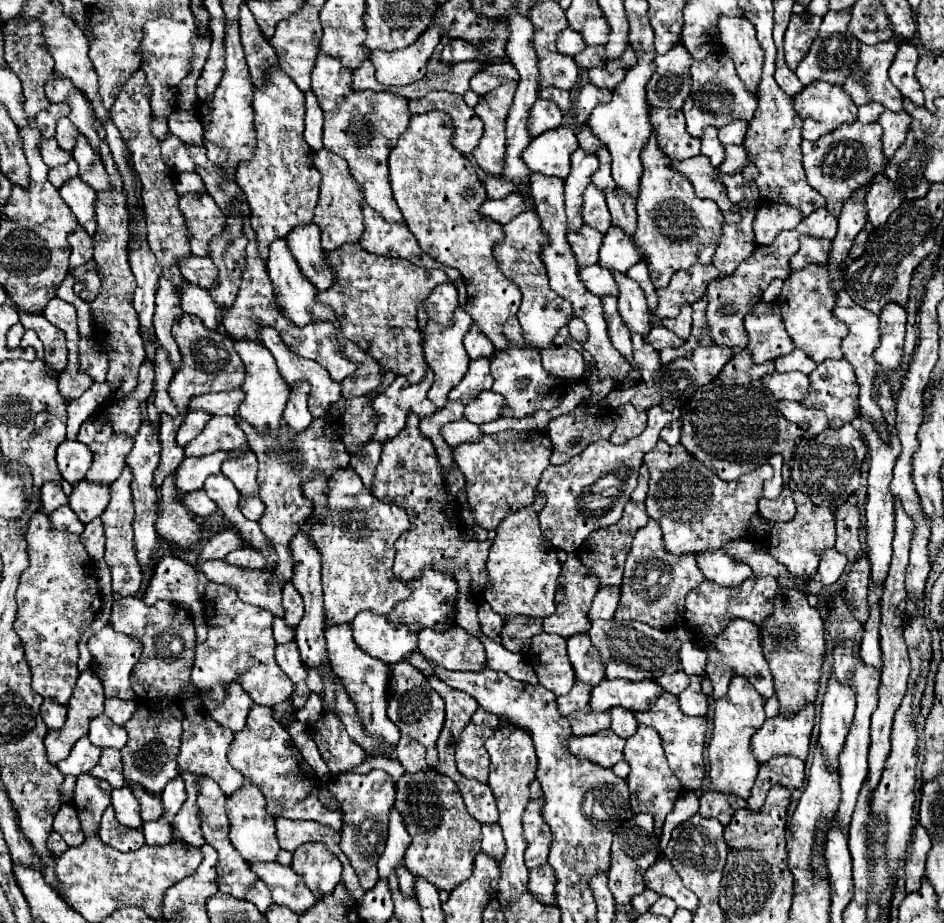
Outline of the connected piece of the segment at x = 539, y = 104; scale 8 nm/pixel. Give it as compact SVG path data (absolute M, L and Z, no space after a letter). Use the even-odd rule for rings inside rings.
M538 99L530 111L530 119L528 119L528 129L530 135L540 135L544 131L556 129L562 123L562 111L560 107L556 107L556 103L548 103L546 99Z

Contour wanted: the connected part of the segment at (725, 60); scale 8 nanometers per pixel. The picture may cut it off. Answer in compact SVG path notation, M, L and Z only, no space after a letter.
M708 53L702 61L694 59L690 67L690 77L692 91L684 101L682 113L686 115L686 127L692 133L692 137L700 137L702 129L708 125L720 129L736 119L752 121L752 115L756 111L756 95L744 87L744 81L736 75L734 63L726 53Z

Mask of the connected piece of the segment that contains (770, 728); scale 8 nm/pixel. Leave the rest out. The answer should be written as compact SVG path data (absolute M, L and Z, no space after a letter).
M806 703L806 707L802 707L798 715L792 715L792 719L784 719L784 715L766 719L760 731L752 735L752 749L756 759L764 763L776 755L788 753L806 761L812 727L814 727L812 703Z

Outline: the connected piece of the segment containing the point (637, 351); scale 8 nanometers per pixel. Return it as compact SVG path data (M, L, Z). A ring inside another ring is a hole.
M632 335L632 345L634 345L634 359L642 367L642 381L646 385L654 385L654 375L658 375L662 367L660 353L654 351L654 347L648 347L642 335Z

